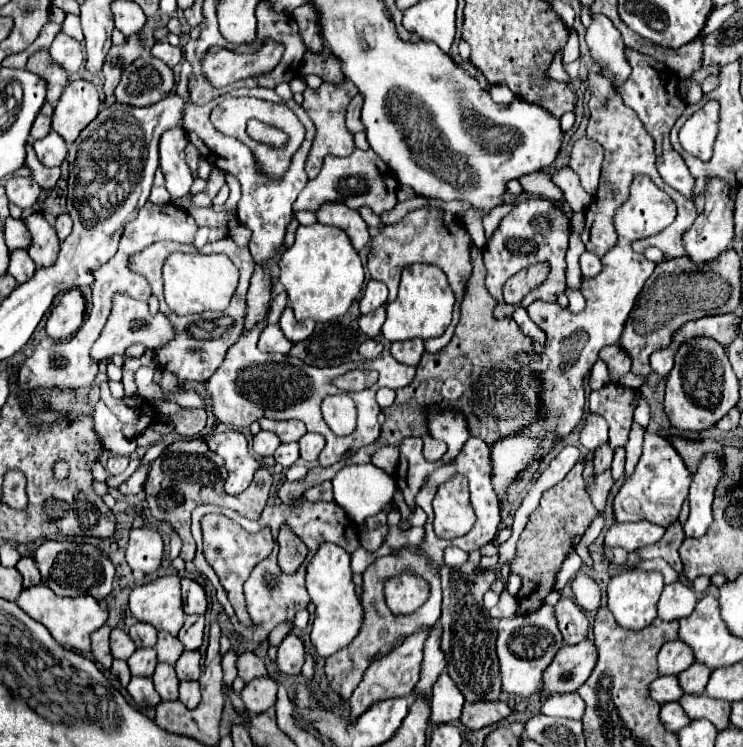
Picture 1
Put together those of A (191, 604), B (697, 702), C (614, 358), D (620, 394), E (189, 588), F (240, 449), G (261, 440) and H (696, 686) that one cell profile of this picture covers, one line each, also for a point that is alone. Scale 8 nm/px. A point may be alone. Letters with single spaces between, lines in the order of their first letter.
A E
B
C
D
F
G
H

